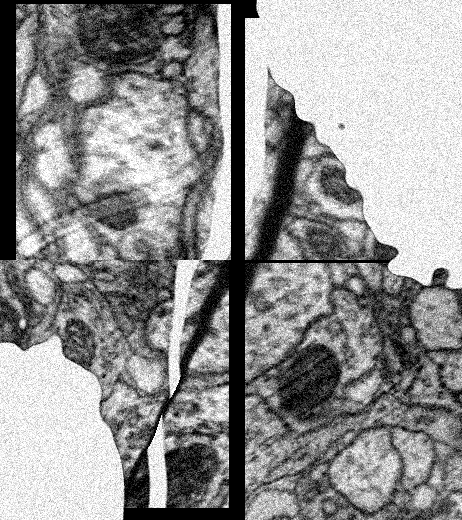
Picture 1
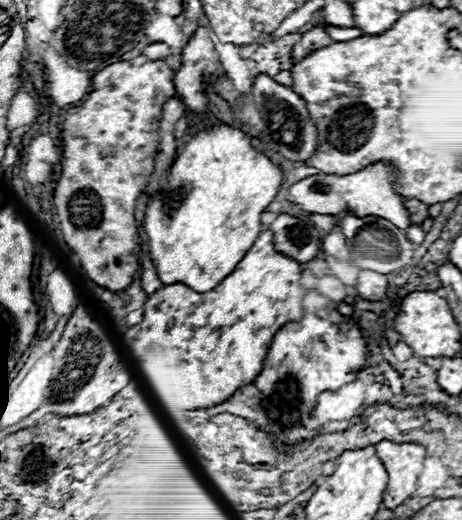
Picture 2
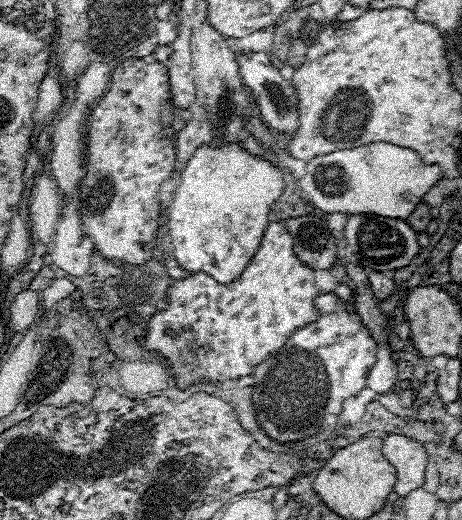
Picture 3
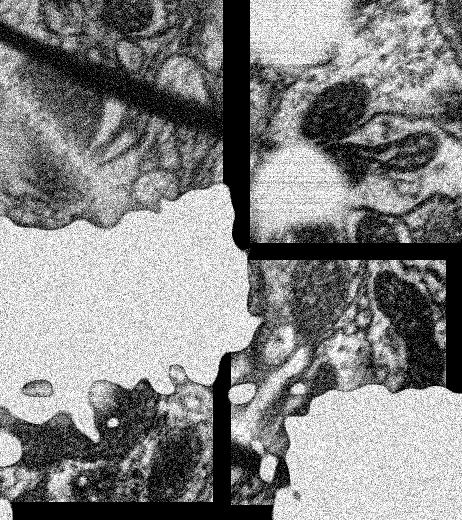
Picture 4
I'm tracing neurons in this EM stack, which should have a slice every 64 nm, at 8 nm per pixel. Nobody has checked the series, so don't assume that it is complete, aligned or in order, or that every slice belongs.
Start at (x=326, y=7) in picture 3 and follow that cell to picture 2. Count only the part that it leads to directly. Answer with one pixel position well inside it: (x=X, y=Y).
(x=338, y=13)

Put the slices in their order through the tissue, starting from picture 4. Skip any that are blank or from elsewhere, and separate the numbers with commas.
4, 3, 1, 2

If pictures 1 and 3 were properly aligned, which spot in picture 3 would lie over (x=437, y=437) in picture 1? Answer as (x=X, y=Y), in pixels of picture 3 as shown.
(x=433, y=440)

